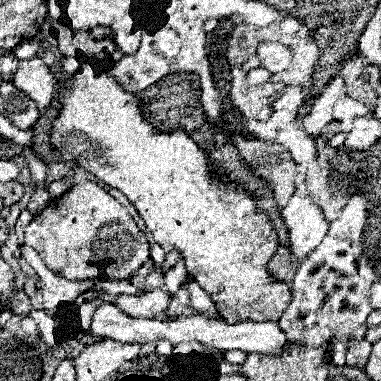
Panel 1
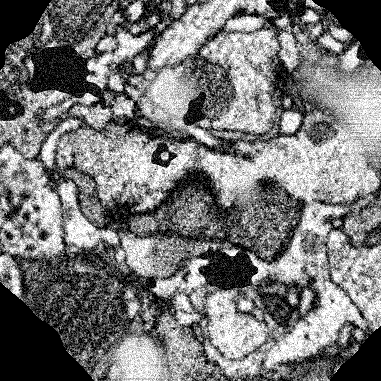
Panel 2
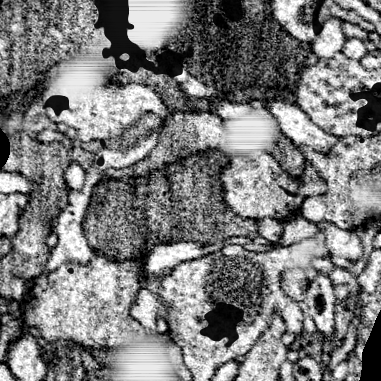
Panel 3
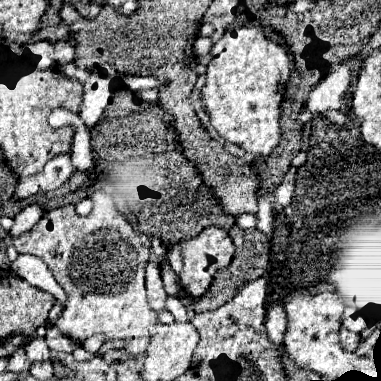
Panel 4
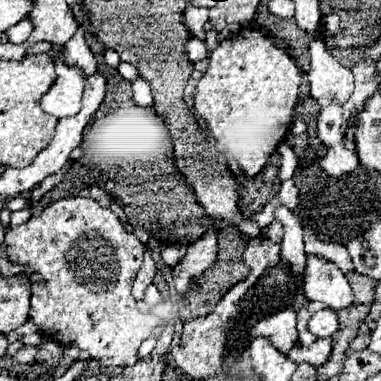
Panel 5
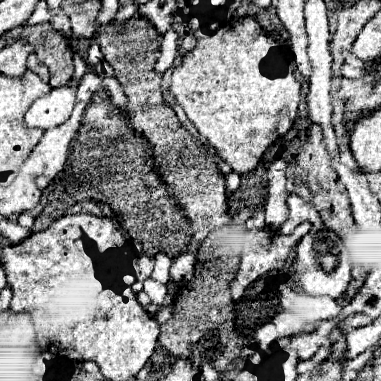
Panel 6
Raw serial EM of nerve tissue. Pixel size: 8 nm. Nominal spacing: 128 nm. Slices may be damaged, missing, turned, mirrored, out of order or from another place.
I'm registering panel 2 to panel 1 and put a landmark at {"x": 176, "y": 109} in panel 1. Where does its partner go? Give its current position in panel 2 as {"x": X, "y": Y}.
{"x": 259, "y": 237}

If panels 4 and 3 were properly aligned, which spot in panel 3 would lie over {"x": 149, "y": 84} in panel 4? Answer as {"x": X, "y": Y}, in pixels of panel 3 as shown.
{"x": 77, "y": 208}

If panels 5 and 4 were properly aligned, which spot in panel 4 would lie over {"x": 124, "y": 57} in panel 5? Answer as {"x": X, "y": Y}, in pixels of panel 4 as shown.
{"x": 114, "y": 63}

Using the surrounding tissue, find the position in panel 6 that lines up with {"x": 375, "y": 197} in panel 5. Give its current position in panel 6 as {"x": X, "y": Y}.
{"x": 375, "y": 182}

